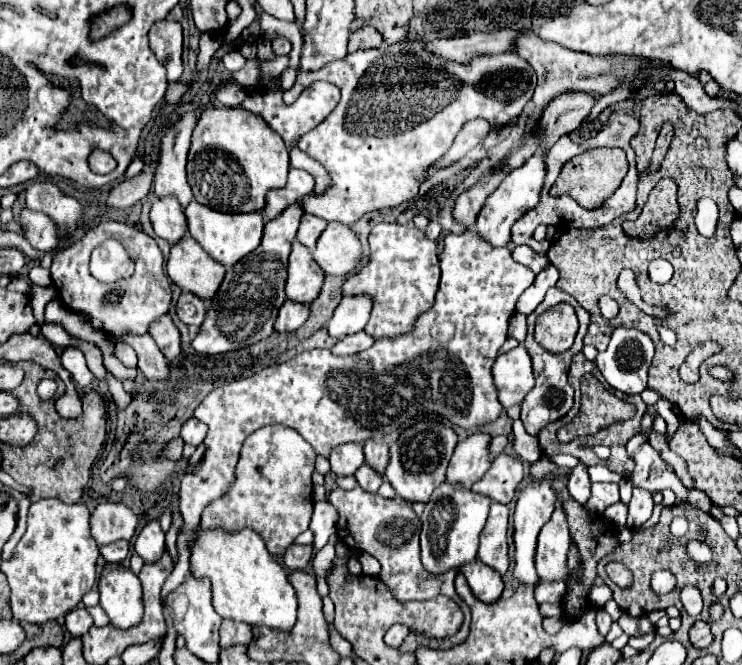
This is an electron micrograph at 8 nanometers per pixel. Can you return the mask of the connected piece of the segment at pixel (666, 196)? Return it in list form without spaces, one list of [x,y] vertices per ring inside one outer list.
[[[662,178],[656,188],[650,192],[648,202],[642,208],[638,220],[626,220],[622,224],[626,236],[634,236],[638,240],[646,240],[656,236],[658,230],[670,230],[672,224],[680,218],[680,206],[676,200],[678,184],[670,178]]]

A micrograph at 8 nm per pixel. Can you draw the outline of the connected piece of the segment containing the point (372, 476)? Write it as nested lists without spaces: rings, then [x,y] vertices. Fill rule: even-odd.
[[[364,464],[364,466],[356,472],[356,480],[358,480],[358,485],[361,488],[366,490],[370,489],[372,494],[376,494],[376,492],[378,492],[378,486],[380,486],[382,476]]]

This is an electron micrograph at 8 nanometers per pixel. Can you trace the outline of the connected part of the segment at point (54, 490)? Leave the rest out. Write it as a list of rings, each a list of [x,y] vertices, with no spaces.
[[[26,362],[26,378],[14,390],[20,400],[20,408],[26,408],[26,414],[38,418],[38,436],[26,446],[4,446],[4,470],[14,480],[24,480],[24,486],[36,490],[36,500],[40,498],[60,498],[68,504],[76,504],[82,500],[84,490],[90,480],[90,468],[102,450],[102,442],[106,436],[106,400],[96,392],[88,392],[82,396],[84,414],[80,418],[62,418],[54,410],[54,398],[42,400],[36,392],[38,382],[42,378],[50,378],[58,382],[56,398],[62,394],[64,384],[56,376],[56,372],[40,368],[36,362]]]

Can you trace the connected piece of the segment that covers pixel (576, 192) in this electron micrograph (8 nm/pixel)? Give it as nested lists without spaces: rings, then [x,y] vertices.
[[[594,148],[580,156],[574,156],[564,164],[558,180],[554,186],[560,186],[560,194],[572,196],[582,208],[598,208],[606,196],[612,196],[612,192],[620,186],[628,172],[626,154],[620,148]]]

